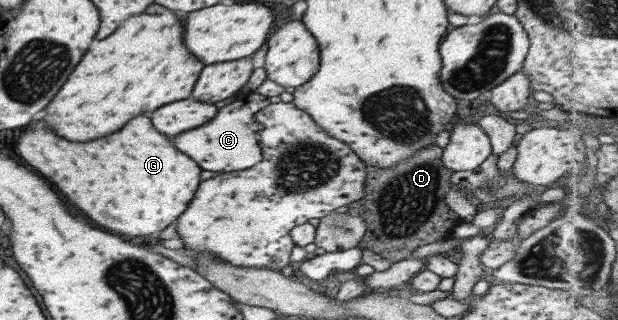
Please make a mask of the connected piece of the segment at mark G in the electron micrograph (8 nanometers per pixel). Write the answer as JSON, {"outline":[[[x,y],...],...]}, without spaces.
{"outline":[[[143,115],[127,121],[117,133],[87,143],[71,143],[55,137],[47,129],[31,129],[21,135],[17,151],[25,163],[37,167],[35,171],[45,177],[63,195],[63,199],[77,211],[81,211],[89,221],[107,231],[127,237],[157,237],[161,229],[171,225],[179,217],[179,213],[187,209],[187,203],[193,199],[193,193],[199,185],[201,169],[189,157],[177,153],[177,149],[173,149],[169,141],[161,137],[161,133],[157,133],[151,127],[149,119]]]}

